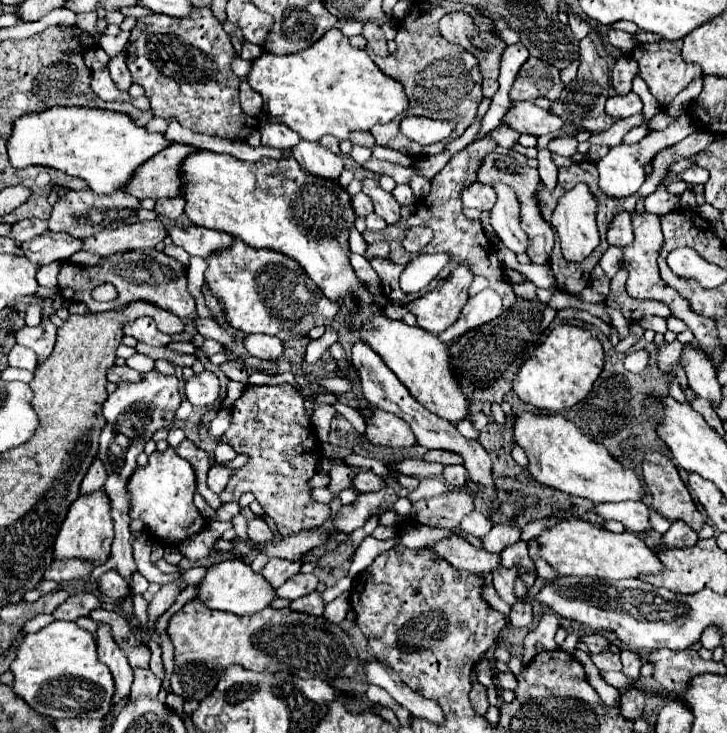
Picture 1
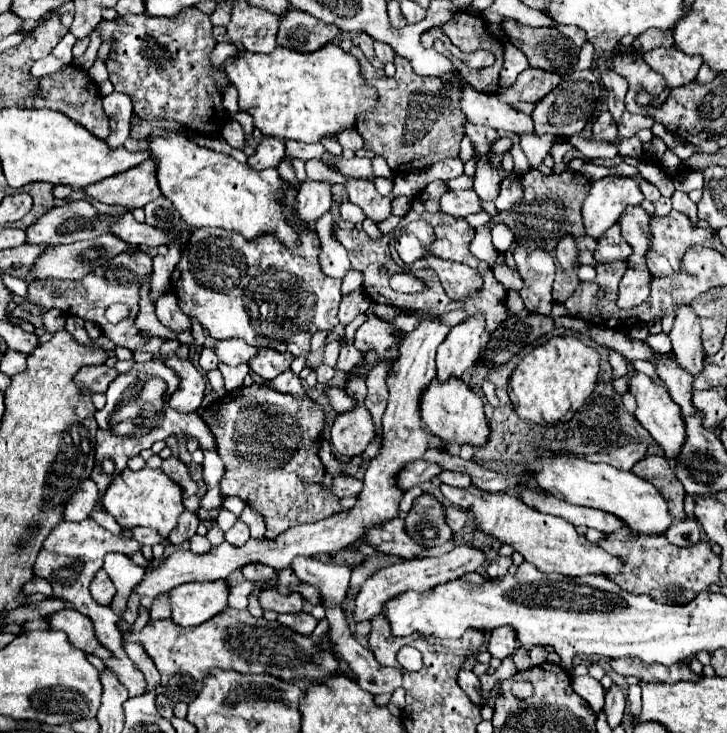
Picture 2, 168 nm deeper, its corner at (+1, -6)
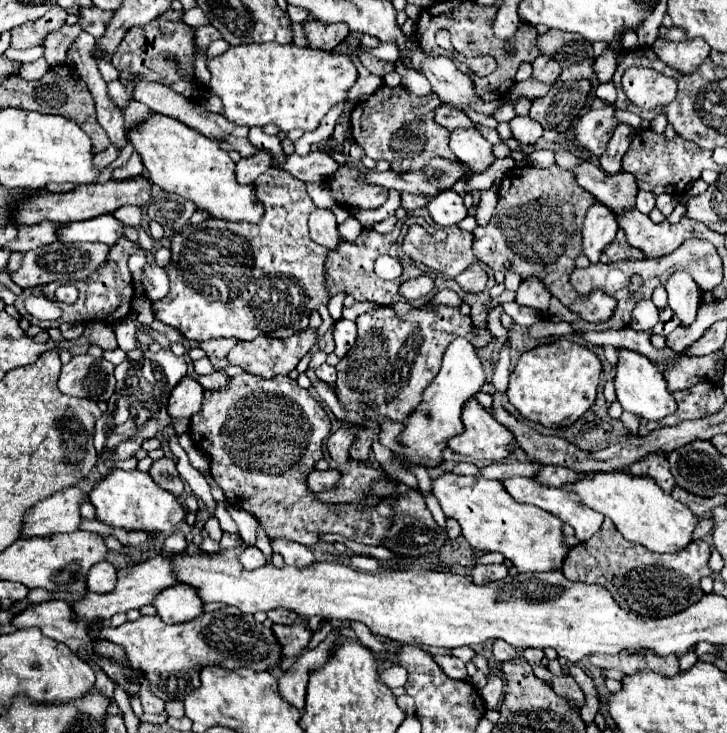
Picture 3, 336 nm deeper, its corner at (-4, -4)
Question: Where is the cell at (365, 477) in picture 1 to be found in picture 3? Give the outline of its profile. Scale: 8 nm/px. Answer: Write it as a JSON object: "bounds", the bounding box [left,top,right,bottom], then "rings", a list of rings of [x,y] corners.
{"bounds":[308,468,340,492],"rings":[[[330,468],[326,472],[310,472],[308,476],[308,486],[312,488],[312,492],[322,492],[322,490],[330,490],[334,488],[334,484],[340,480],[340,472],[336,468]]]}

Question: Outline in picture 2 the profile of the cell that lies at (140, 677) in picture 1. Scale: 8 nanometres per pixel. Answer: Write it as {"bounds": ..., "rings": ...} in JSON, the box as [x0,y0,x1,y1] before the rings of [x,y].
{"bounds":[33,518,147,696],"rings":[[[85,518],[83,522],[63,522],[59,526],[55,526],[53,532],[43,542],[43,548],[37,556],[37,562],[35,562],[33,570],[35,570],[35,576],[47,578],[53,584],[53,594],[57,598],[63,598],[63,600],[71,602],[75,606],[75,610],[83,612],[85,616],[89,616],[93,620],[99,642],[115,654],[115,658],[105,660],[107,668],[113,670],[119,676],[121,684],[129,690],[129,696],[139,696],[139,694],[147,692],[147,682],[145,682],[143,674],[139,674],[139,668],[135,666],[135,662],[131,662],[127,658],[127,654],[121,646],[121,632],[115,626],[117,616],[113,614],[111,608],[105,608],[105,606],[97,604],[91,598],[91,592],[89,592],[91,578],[95,578],[99,568],[103,568],[103,556],[107,552],[125,552],[127,555],[132,555],[140,552],[140,543],[135,539],[121,539],[113,536],[109,530],[99,526],[93,518]]]}

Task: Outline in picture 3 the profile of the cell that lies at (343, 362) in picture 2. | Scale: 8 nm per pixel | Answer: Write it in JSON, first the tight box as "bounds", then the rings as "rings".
{"bounds":[334,320,356,358],"rings":[[[338,320],[334,324],[334,340],[336,340],[336,356],[344,358],[346,352],[354,346],[356,340],[356,324],[352,320]]]}

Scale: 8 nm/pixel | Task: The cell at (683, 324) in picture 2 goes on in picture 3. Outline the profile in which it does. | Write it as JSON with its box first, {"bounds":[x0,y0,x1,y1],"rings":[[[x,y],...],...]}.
{"bounds":[666,272,700,324],"rings":[[[674,272],[668,278],[666,284],[666,292],[668,292],[668,306],[676,312],[676,316],[680,318],[680,322],[692,324],[696,320],[696,310],[700,304],[700,292],[696,282],[692,280],[692,276],[688,276],[688,272]]]}

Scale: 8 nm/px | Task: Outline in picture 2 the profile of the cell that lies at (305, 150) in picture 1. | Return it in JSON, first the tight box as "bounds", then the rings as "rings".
{"bounds":[297,180,331,224],"rings":[[[303,180],[299,184],[297,194],[297,212],[299,216],[313,224],[317,222],[331,206],[331,184],[329,182],[317,182],[317,180]]]}

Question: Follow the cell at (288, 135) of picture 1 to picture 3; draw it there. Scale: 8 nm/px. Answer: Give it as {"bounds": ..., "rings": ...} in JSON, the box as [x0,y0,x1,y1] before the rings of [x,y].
{"bounds":[236,150,270,184],"rings":[[[266,150],[258,152],[256,156],[252,158],[242,158],[238,164],[236,164],[236,180],[238,184],[254,184],[254,180],[266,172],[270,168],[270,154]]]}

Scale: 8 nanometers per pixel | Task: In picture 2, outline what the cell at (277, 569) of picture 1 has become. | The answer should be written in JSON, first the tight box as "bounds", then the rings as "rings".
{"bounds":[243,564,277,582],"rings":[[[247,564],[243,566],[243,576],[251,582],[271,582],[277,580],[277,572],[271,570],[271,566],[263,564]]]}

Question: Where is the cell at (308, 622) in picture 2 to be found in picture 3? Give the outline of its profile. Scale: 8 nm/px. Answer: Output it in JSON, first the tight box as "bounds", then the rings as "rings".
{"bounds":[272,624,310,658],"rings":[[[274,624],[272,632],[276,632],[276,640],[280,640],[280,646],[284,648],[282,652],[284,658],[300,656],[300,652],[310,642],[310,630],[306,624],[294,624],[294,626]]]}

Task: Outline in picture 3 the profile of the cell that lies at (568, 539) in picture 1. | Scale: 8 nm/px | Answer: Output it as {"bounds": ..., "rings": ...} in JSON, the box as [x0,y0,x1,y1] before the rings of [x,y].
{"bounds":[432,472,568,572],"rings":[[[446,472],[432,482],[432,494],[446,518],[454,518],[460,524],[462,536],[474,550],[500,552],[518,572],[548,572],[550,568],[562,568],[568,548],[564,546],[560,518],[532,504],[516,502],[504,492],[502,482],[488,480],[482,474],[458,476]]]}

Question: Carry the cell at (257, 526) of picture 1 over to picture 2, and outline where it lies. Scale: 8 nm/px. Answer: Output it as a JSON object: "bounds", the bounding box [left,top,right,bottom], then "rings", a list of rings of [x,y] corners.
{"bounds":[225,520,249,546],"rings":[[[237,520],[233,524],[233,528],[229,532],[225,532],[225,540],[233,546],[243,546],[249,540],[249,526],[241,520]]]}

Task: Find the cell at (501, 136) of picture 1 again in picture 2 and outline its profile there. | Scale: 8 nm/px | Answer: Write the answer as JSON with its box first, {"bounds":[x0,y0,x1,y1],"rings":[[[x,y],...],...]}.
{"bounds":[465,124,499,172],"rings":[[[465,124],[465,134],[471,138],[473,142],[473,158],[469,158],[465,162],[465,172],[475,172],[475,166],[479,162],[481,156],[485,156],[487,152],[491,152],[491,144],[495,140],[499,140],[497,132],[493,128],[487,128],[487,126],[479,126],[479,124]]]}

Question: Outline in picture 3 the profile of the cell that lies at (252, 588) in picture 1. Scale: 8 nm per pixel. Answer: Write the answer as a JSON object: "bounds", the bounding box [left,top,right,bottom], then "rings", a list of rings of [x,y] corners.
{"bounds":[152,584,202,624],"rings":[[[182,584],[164,588],[164,592],[152,600],[152,606],[164,624],[180,624],[202,614],[202,600],[198,598],[196,590]]]}

